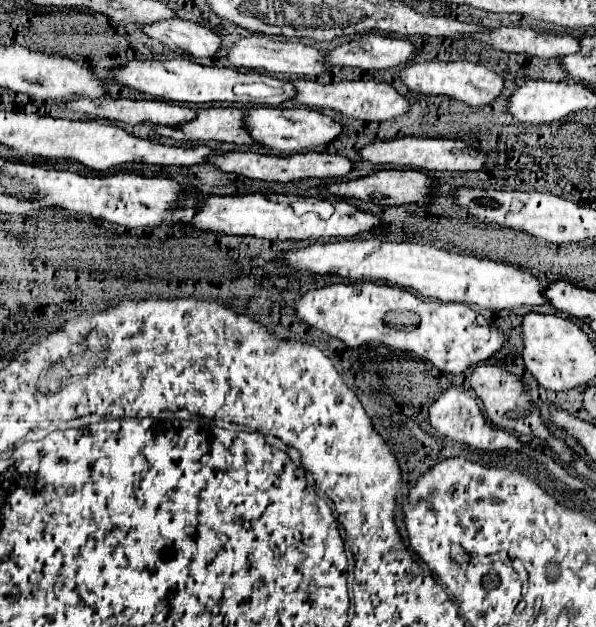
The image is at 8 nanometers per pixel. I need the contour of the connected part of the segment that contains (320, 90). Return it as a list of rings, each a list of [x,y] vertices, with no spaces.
[[[289,79],[289,81],[295,87],[295,101],[299,105],[335,109],[343,115],[361,121],[385,121],[403,115],[409,109],[407,99],[401,97],[389,83],[381,83],[381,81],[339,81],[339,83],[325,83],[325,85],[307,79]]]

